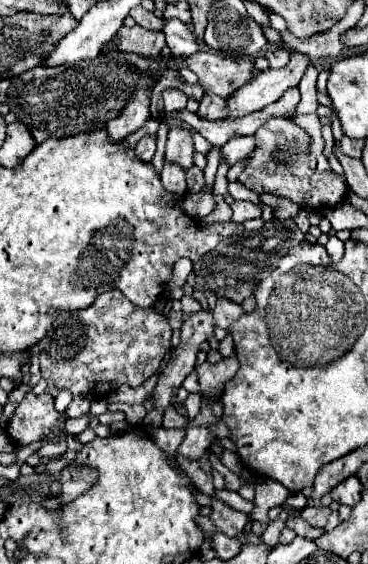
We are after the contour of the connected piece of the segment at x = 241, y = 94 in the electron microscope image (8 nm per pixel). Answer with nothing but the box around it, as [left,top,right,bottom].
[227,54,309,118]

